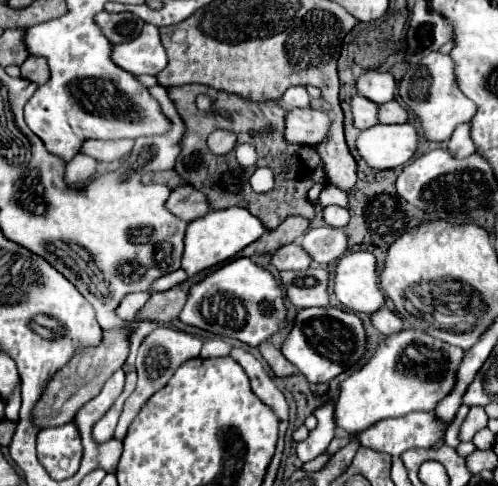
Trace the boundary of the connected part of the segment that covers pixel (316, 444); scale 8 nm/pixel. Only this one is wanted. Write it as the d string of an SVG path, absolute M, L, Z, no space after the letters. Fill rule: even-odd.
M334 403L320 407L314 415L318 419L318 427L310 433L310 437L306 441L296 445L296 453L302 463L308 463L308 461L316 459L318 455L322 455L328 449L330 441L334 439L334 431L336 431Z

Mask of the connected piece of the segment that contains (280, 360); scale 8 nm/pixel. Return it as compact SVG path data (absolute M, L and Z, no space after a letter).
M268 341L262 343L258 349L260 349L262 357L266 359L266 363L272 367L272 371L274 371L278 377L290 377L290 375L296 373L296 367L294 367L290 361L286 361L286 357L282 355L282 351L276 349L276 347L272 347Z

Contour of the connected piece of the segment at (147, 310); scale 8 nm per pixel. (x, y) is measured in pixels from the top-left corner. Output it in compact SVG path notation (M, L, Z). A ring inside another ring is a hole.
M204 273L196 275L196 277L190 277L188 281L176 285L176 287L172 287L168 291L152 293L150 301L144 305L144 309L140 313L140 321L160 321L160 323L168 325L182 311L182 307L186 303L184 299L188 297L190 287L196 285L202 279L204 279Z

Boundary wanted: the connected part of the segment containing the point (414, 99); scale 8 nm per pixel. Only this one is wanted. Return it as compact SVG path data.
M428 53L418 65L410 67L398 85L398 93L406 107L416 113L424 129L424 135L430 141L448 141L456 125L468 123L476 113L474 101L470 101L458 89L452 57L444 53Z

